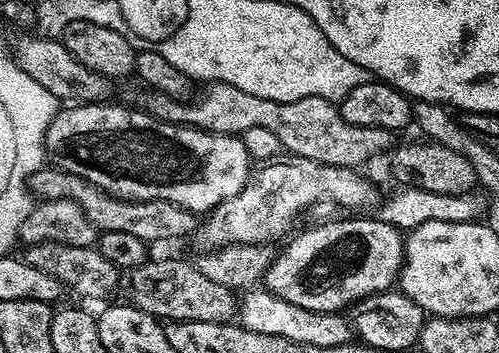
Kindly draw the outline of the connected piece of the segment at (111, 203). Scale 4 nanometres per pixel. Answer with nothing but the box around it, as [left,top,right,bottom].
[29,166,199,246]

